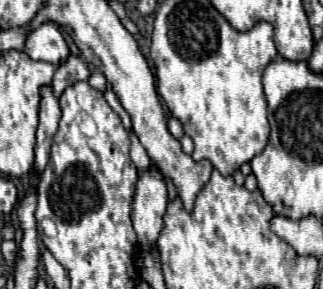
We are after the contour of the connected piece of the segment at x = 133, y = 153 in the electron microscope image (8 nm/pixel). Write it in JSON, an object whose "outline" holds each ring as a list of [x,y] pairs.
{"outline":[[[130,133],[130,157],[132,157],[132,161],[134,161],[134,165],[136,167],[148,167],[150,165],[150,157],[146,155],[146,151],[144,151],[144,147],[140,145],[140,141],[138,141],[138,137],[134,135],[134,133]]]}

